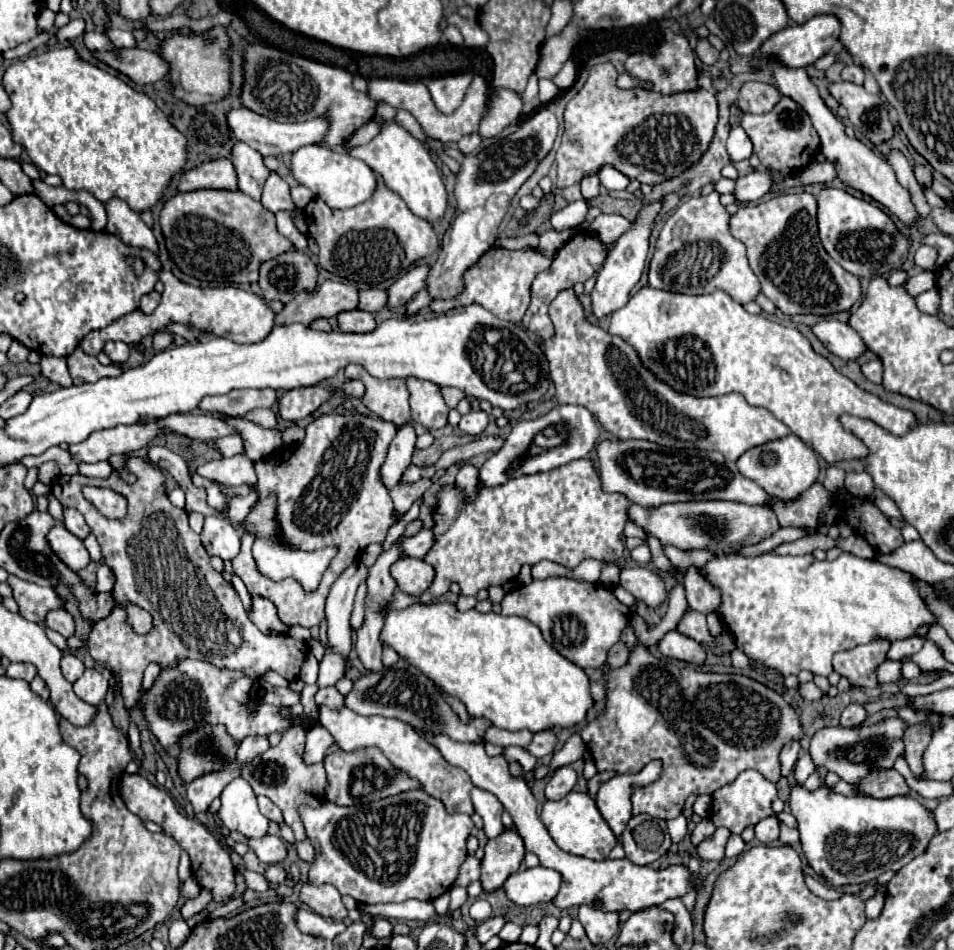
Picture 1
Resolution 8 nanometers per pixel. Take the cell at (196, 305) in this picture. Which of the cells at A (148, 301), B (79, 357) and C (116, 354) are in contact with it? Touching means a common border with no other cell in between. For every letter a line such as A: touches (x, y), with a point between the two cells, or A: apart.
A: touches (153, 310)
B: touches (85, 351)
C: touches (114, 340)

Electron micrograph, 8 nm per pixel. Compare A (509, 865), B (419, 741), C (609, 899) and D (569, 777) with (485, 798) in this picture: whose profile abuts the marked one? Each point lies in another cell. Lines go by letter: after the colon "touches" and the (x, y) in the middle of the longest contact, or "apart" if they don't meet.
A: touches (497, 835)
B: touches (471, 800)
C: touches (493, 795)
D: apart

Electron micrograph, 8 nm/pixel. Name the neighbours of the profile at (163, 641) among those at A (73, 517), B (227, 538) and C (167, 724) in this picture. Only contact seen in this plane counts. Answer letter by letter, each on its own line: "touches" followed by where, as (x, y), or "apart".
A: touches (81, 515)
B: touches (204, 547)
C: touches (213, 665)

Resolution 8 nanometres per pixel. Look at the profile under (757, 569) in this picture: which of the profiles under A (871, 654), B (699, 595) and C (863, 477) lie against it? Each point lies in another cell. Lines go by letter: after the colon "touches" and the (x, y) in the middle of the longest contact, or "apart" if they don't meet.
A: touches (855, 647)
B: touches (711, 585)
C: apart

